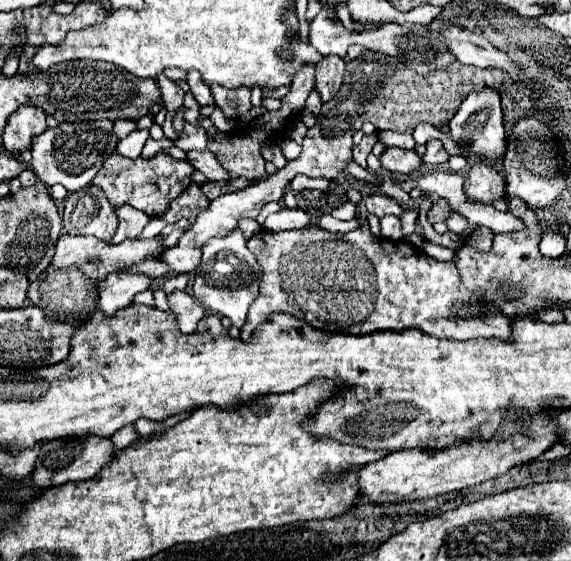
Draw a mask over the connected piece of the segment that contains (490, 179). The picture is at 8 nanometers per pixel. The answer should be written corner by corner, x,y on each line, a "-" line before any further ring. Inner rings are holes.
475,163
467,173
465,193
469,199
493,203
505,195
505,179
493,165

